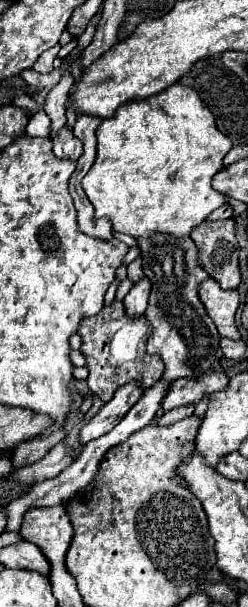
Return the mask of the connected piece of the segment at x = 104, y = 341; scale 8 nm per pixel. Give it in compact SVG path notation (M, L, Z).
M117 298L111 304L105 304L99 314L81 320L79 336L83 344L79 350L87 360L87 368L89 368L87 386L95 396L99 396L103 402L109 402L115 390L129 382L137 382L141 388L149 388L163 376L165 370L163 360L159 356L147 354L145 350L149 334L151 334L151 326L147 324L147 318L127 316L123 302Z

